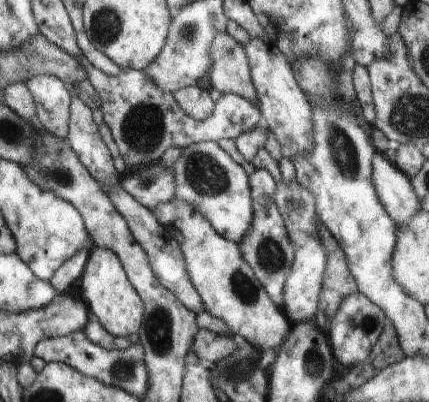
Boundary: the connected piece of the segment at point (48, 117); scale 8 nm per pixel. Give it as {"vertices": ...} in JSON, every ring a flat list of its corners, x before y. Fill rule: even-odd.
{"vertices":[[39,76,29,82,29,88,37,100,39,114,45,124,59,138,67,138,69,134,69,108,71,108,71,88,57,76]]}

